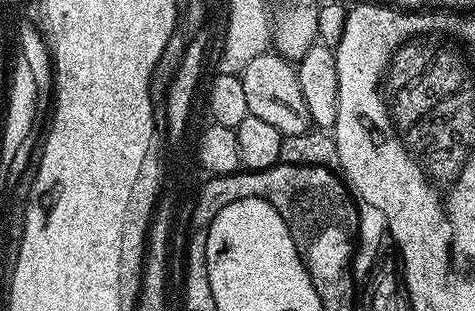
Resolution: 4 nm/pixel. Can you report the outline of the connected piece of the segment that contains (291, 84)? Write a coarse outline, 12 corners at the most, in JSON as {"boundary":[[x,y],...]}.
{"boundary":[[256,55],[239,73],[249,116],[286,137],[311,129],[294,62]]}

